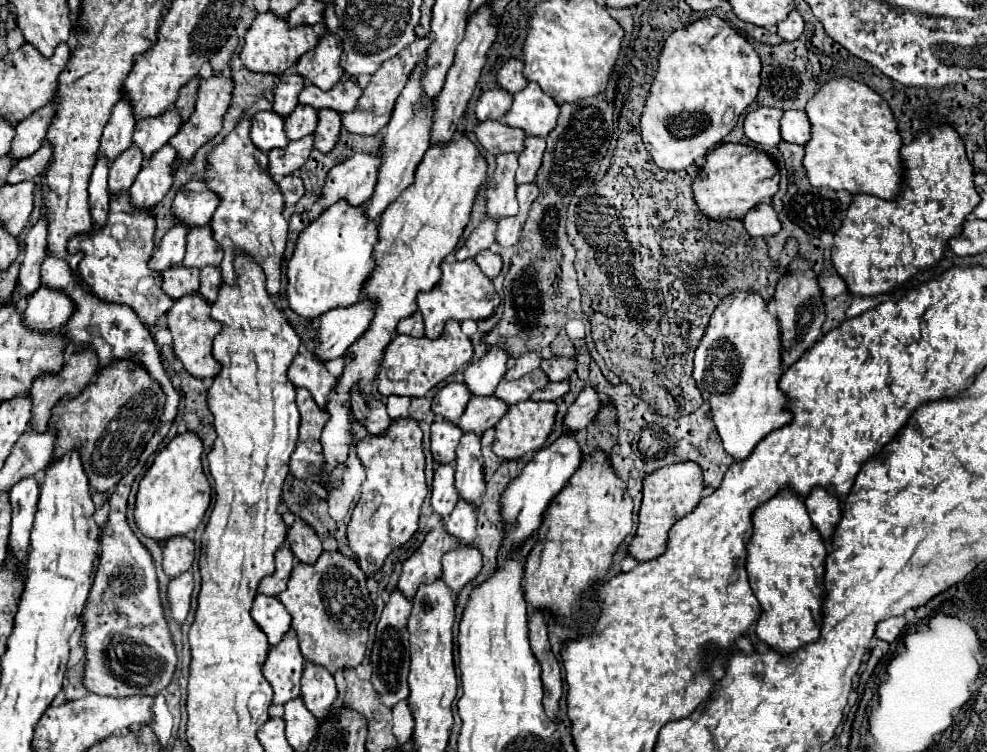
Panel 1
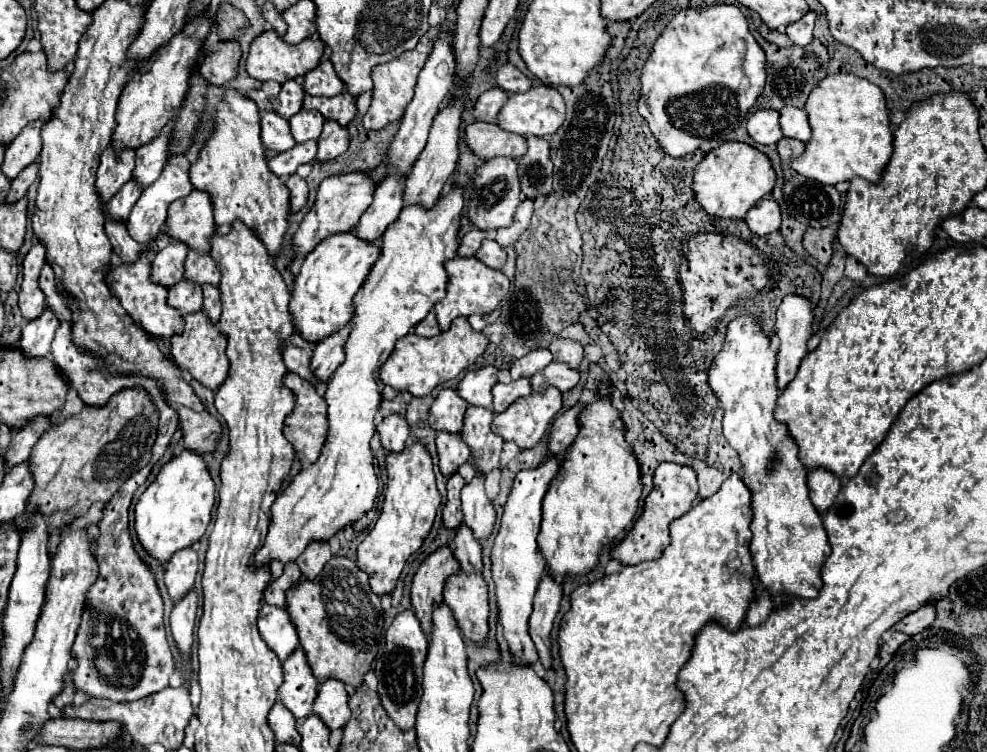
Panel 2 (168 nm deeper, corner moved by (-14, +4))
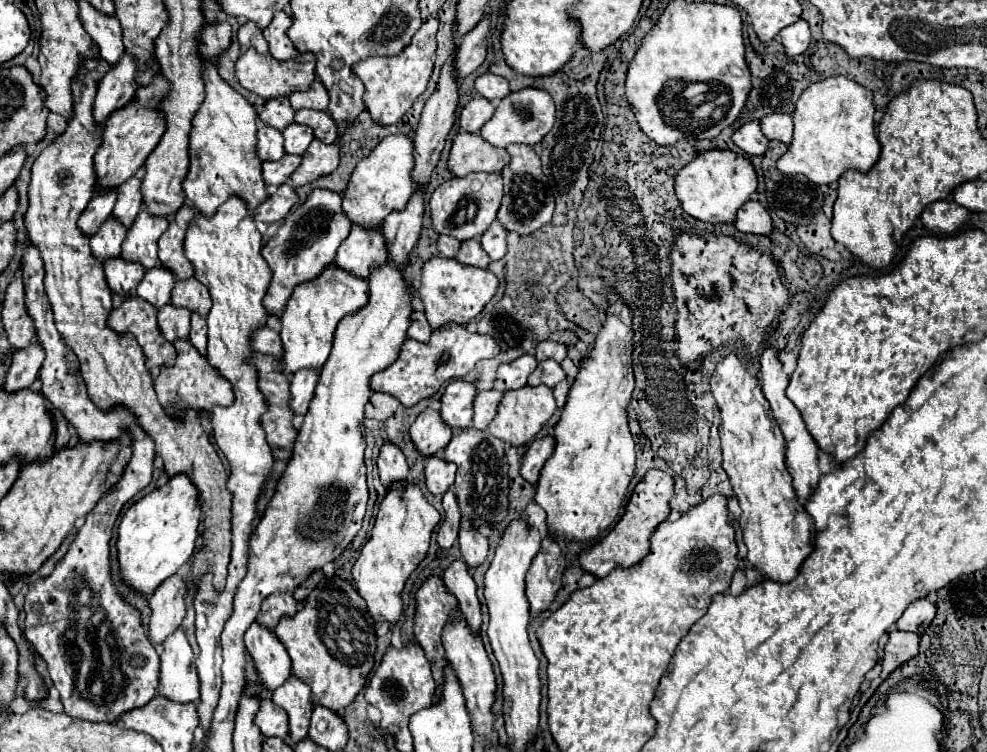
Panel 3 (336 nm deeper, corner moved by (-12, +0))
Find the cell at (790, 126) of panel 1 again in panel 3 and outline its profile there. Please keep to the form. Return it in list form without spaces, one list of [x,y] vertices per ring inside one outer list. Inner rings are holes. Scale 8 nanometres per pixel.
[[[773,113],[769,117],[763,117],[761,121],[761,131],[767,139],[777,139],[785,145],[789,145],[793,137],[793,119],[787,113]]]

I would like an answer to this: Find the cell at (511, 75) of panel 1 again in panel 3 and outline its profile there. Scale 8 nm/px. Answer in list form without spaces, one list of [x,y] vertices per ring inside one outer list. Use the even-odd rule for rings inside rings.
[[[485,73],[475,79],[475,91],[489,101],[501,101],[501,97],[509,95],[509,83],[499,75]]]

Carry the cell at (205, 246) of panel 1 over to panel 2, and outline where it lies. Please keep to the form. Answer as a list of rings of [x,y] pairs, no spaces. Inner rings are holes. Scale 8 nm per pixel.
[[[191,249],[187,255],[187,261],[185,261],[185,279],[195,281],[199,285],[205,285],[205,283],[219,285],[221,271],[209,251],[199,253],[199,251]]]

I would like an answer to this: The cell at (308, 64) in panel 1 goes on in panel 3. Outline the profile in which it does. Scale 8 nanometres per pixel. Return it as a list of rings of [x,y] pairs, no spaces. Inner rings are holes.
[[[313,81],[313,85],[307,91],[291,93],[289,103],[295,111],[299,111],[299,109],[325,111],[325,105],[329,103],[329,95],[325,93],[325,87],[321,85],[321,81]]]

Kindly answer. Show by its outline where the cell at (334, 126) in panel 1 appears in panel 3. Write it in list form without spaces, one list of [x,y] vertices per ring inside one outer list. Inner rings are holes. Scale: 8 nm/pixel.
[[[313,141],[309,145],[309,149],[303,155],[301,165],[297,167],[297,171],[291,175],[293,187],[301,187],[307,185],[323,175],[333,173],[333,169],[337,169],[339,165],[339,147],[337,145],[325,145],[323,141]]]

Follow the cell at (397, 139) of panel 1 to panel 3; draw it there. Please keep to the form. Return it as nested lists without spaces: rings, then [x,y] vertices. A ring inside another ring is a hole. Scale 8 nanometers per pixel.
[[[357,225],[351,229],[349,237],[337,249],[333,265],[347,271],[353,277],[367,279],[371,269],[381,267],[387,261],[387,249],[381,229],[361,231]]]

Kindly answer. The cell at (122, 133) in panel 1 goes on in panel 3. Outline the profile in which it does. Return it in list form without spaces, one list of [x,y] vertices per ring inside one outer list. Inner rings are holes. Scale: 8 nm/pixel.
[[[105,193],[105,197],[93,197],[89,201],[89,205],[85,207],[85,211],[81,213],[81,219],[77,221],[77,227],[81,229],[81,233],[85,237],[93,237],[99,227],[103,225],[103,221],[109,219],[111,215],[111,209],[115,205],[115,199],[117,199],[117,193]]]

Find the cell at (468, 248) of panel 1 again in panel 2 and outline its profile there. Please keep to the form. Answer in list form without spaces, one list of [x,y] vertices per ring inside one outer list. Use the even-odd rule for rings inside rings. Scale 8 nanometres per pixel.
[[[473,229],[469,231],[463,239],[461,239],[461,245],[459,245],[459,255],[461,257],[475,257],[477,249],[481,247],[481,243],[487,239],[487,231],[481,231],[481,229]]]

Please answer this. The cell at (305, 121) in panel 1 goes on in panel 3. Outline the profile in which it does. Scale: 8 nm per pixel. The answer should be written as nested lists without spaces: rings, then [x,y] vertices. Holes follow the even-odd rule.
[[[291,123],[283,131],[283,137],[285,137],[285,153],[303,155],[305,149],[309,147],[309,143],[313,141],[313,131],[311,129],[305,129],[305,125]]]

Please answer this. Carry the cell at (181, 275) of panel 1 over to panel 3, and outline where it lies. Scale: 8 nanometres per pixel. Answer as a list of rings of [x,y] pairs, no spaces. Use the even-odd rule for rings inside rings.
[[[165,305],[165,309],[157,311],[159,331],[163,339],[169,343],[175,343],[177,339],[187,339],[189,319],[191,319],[191,313],[185,313],[185,309],[173,309],[171,305]]]

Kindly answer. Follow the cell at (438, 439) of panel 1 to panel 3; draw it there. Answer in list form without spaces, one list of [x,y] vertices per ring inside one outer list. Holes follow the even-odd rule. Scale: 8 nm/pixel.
[[[427,457],[425,469],[423,469],[427,491],[441,497],[445,491],[451,489],[455,481],[455,471],[457,471],[457,465],[441,461],[441,457]]]

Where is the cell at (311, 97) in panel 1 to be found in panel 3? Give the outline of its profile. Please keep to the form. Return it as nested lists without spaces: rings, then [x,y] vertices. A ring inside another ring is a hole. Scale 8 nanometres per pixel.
[[[301,109],[295,113],[293,121],[299,125],[311,127],[315,139],[319,139],[323,143],[333,143],[337,139],[337,125],[333,125],[333,119],[325,111]]]

